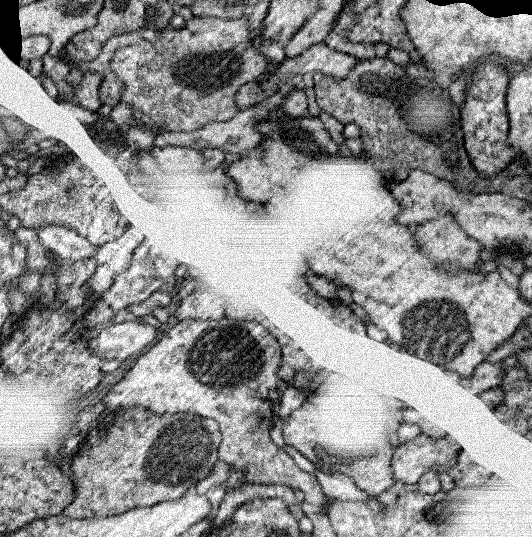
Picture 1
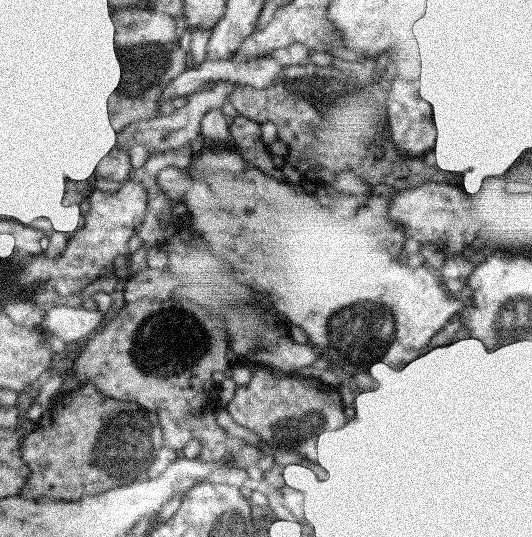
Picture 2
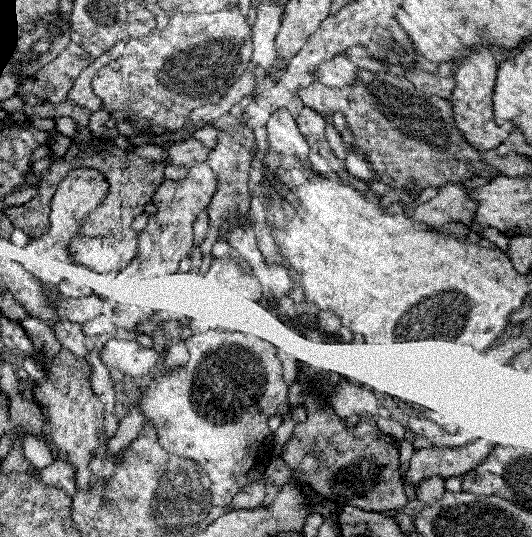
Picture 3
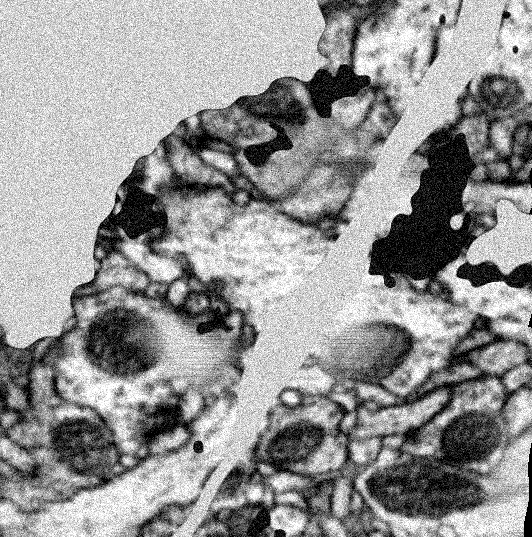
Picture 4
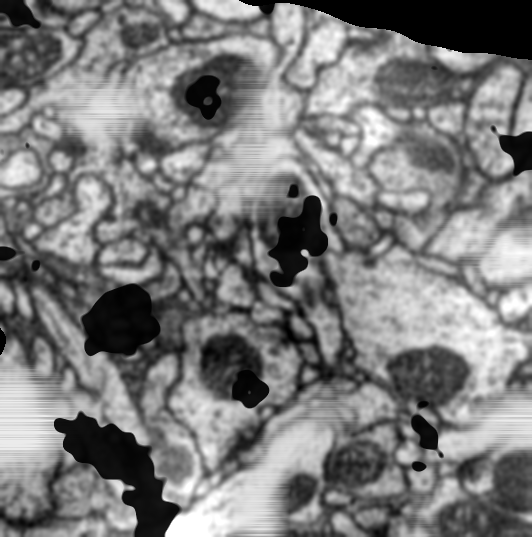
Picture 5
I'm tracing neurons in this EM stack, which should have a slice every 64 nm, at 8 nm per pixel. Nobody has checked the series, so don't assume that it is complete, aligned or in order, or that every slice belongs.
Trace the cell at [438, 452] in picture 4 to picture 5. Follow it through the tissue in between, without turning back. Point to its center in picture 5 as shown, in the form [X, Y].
[524, 471]

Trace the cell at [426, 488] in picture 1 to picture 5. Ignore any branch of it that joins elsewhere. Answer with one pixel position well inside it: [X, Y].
[421, 478]

